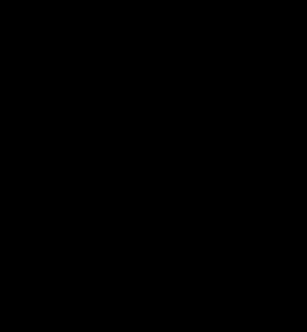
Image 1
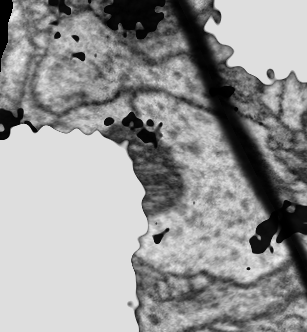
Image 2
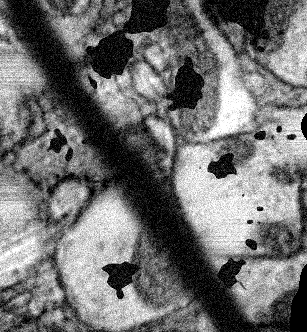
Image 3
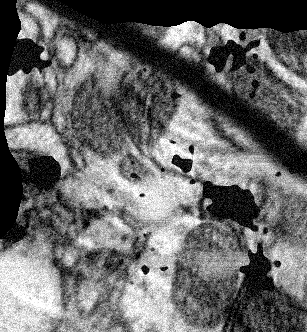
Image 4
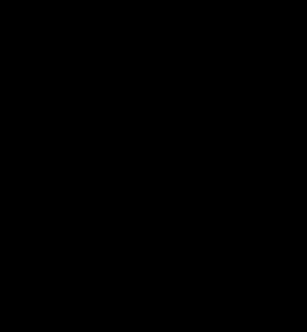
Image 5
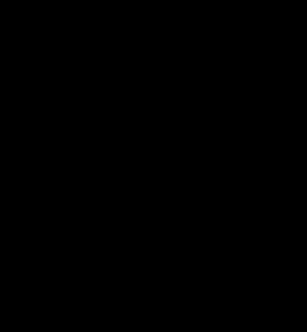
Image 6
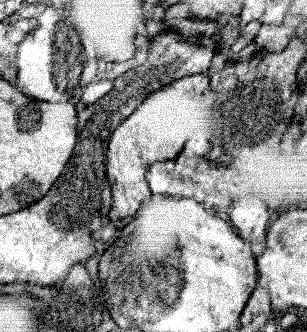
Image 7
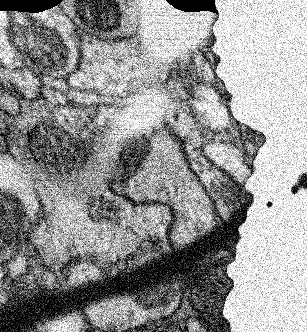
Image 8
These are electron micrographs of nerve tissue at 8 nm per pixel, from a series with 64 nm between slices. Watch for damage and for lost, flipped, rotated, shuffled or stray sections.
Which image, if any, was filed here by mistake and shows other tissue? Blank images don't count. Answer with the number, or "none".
2

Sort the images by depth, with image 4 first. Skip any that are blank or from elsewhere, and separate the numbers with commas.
4, 8, 3, 7

